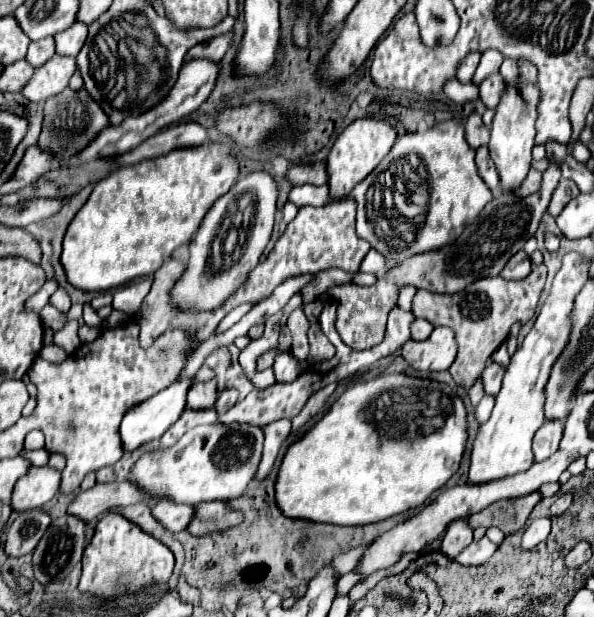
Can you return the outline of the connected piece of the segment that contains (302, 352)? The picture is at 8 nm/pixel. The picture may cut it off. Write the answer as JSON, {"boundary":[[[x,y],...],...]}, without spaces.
{"boundary":[[[296,311],[296,313],[290,313],[288,317],[288,329],[292,333],[292,353],[304,363],[302,365],[302,371],[306,371],[306,359],[308,359],[308,353],[310,353],[310,347],[308,347],[308,329],[310,329],[310,321],[306,319],[306,315],[302,311]]]}

